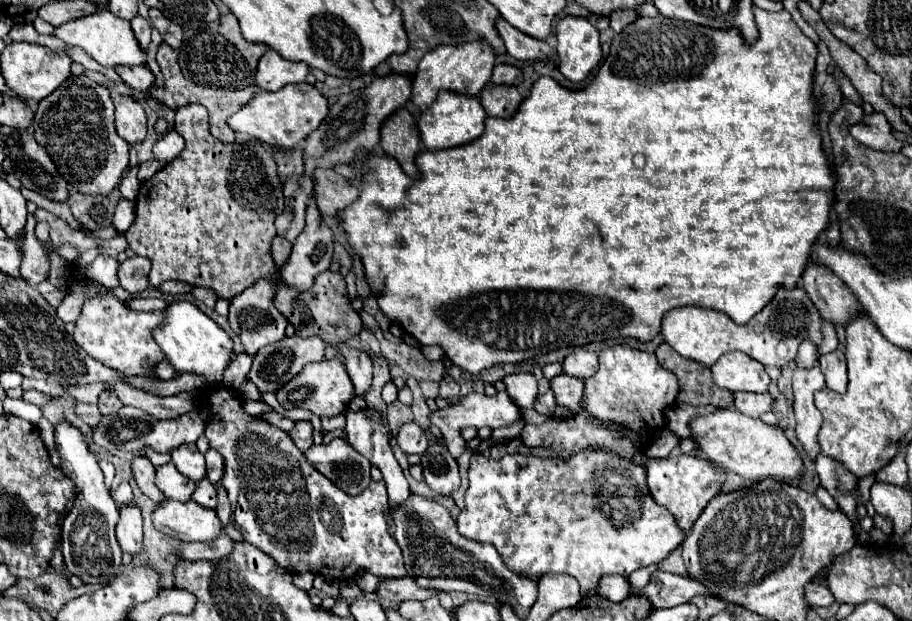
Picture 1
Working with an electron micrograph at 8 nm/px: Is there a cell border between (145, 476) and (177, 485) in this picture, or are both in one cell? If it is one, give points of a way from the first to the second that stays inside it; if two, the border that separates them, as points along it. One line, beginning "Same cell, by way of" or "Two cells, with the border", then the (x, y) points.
Two cells, with the border (156, 468), (155, 484), (156, 487), (161, 491), (161, 494), (164, 494), (165, 500)

